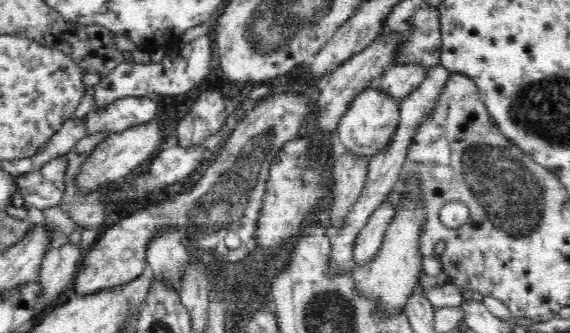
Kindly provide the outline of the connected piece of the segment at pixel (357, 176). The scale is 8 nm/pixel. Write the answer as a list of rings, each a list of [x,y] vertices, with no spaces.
[[[348,152],[335,159],[332,173],[335,181],[331,192],[334,198],[330,208],[332,230],[343,226],[344,217],[350,215],[354,205],[359,201],[368,171],[369,159]]]

